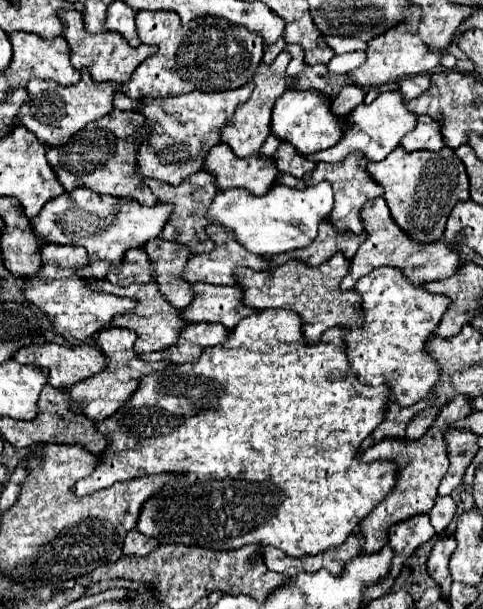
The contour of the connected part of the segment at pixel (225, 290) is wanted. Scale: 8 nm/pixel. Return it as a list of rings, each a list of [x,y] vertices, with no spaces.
[[[194,283],[196,299],[184,309],[184,319],[190,323],[222,323],[226,329],[234,329],[244,317],[252,313],[250,307],[242,303],[244,291],[240,287]]]

